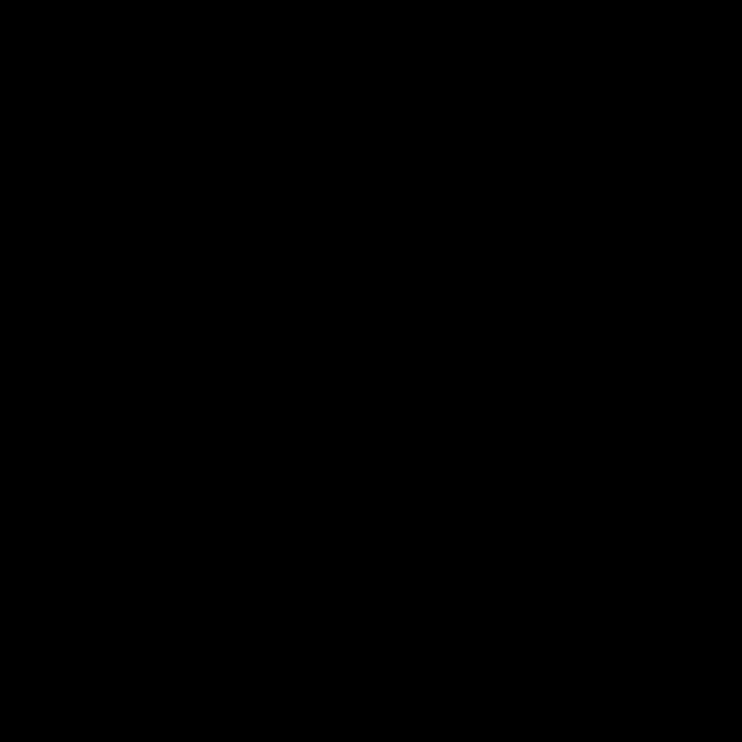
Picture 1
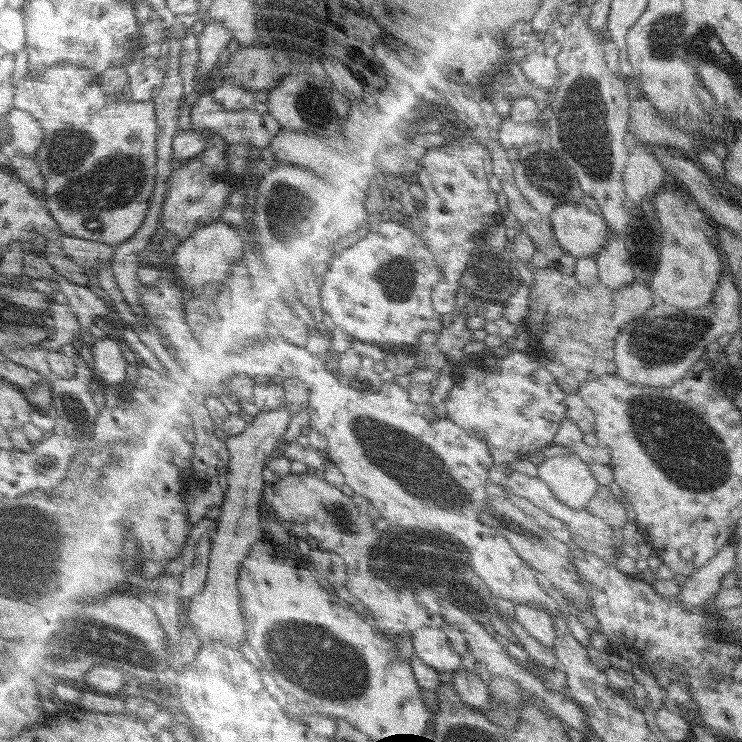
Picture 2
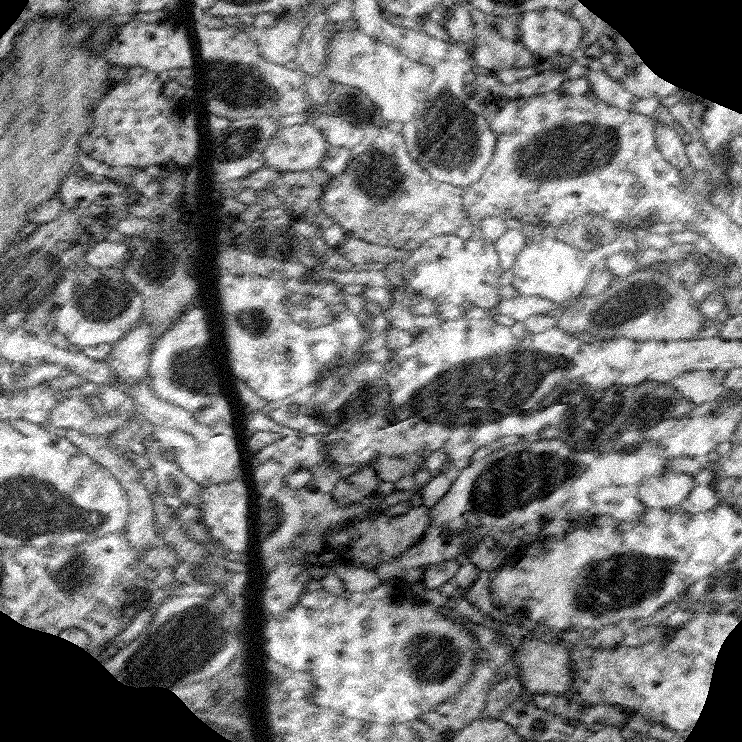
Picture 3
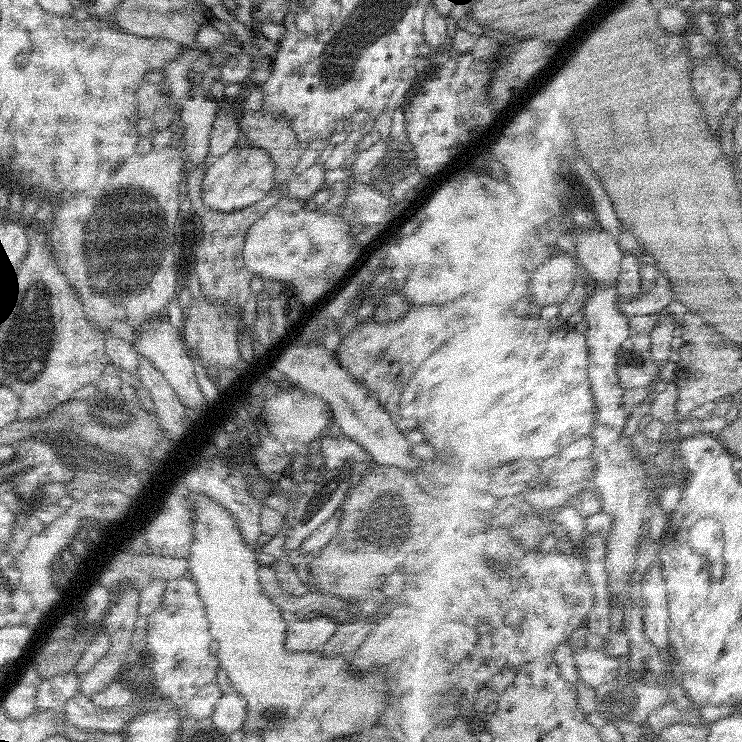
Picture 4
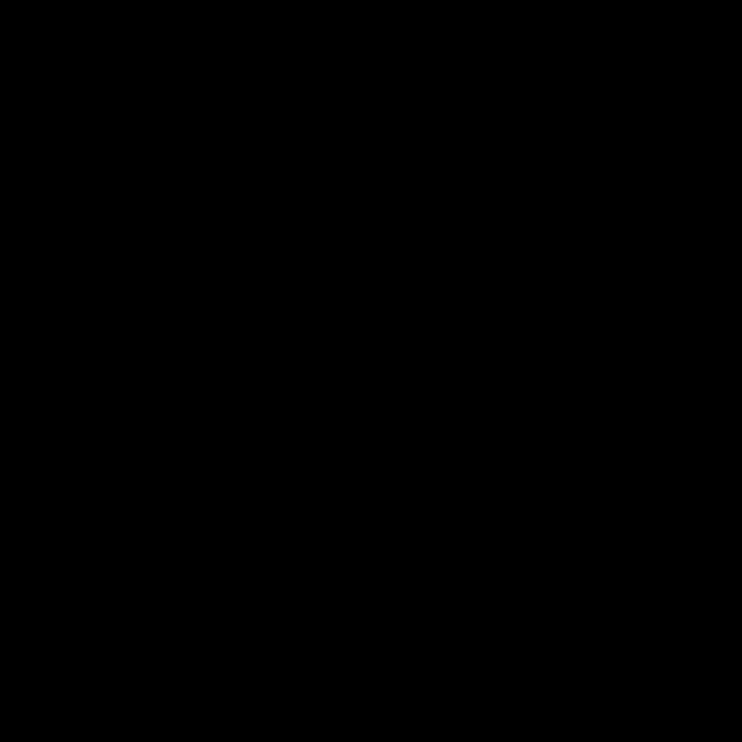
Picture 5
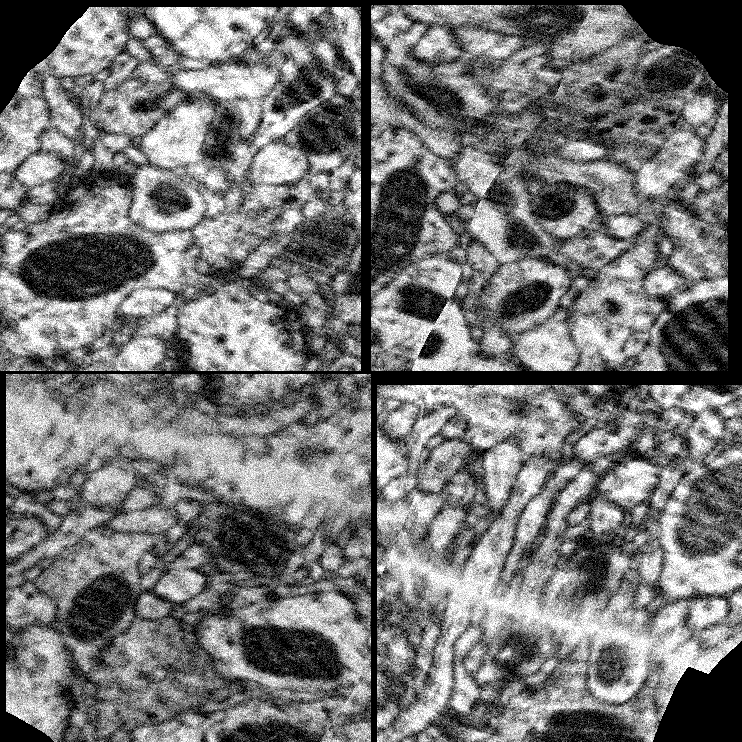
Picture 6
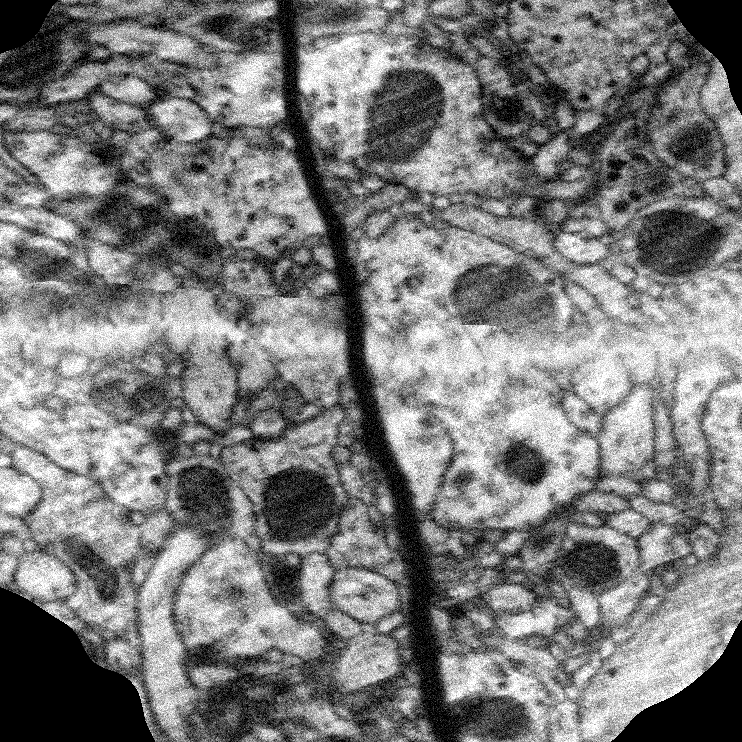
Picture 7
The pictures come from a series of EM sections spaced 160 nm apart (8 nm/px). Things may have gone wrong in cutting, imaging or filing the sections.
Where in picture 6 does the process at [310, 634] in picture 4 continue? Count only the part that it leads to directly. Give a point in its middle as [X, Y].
[176, 585]

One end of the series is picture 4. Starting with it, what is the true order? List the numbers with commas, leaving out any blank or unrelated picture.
4, 7, 3, 2, 6

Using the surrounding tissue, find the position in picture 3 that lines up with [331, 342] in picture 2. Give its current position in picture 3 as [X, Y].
[300, 414]

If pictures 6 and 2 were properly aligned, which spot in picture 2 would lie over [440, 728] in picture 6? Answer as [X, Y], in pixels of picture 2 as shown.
[174, 555]

